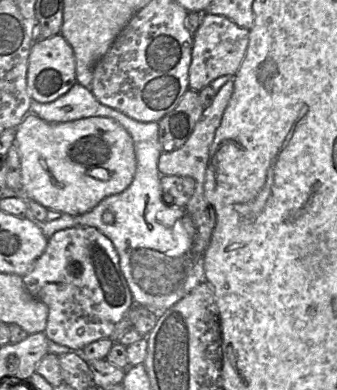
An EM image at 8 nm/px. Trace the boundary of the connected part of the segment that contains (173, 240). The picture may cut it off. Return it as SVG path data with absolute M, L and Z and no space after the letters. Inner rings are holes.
M76 82L64 95L48 103L31 100L30 112L49 123L62 123L89 117L109 117L117 121L130 134L135 149L136 172L131 184L121 193L104 198L90 211L70 215L63 213L59 218L47 221L48 209L34 200L27 200L28 207L33 213L35 221L40 224L43 234L49 239L55 232L72 227L95 227L102 232L111 242L119 255L120 269L131 291L134 304L139 304L149 309L160 317L167 309L190 293L199 283L204 281L203 256L193 254L193 241L195 227L193 221L184 207L167 205L162 198L160 186L161 174L158 171L158 159L162 151L158 143L158 122L141 122L128 115L100 103L90 88ZM109 210L114 213L113 224L105 224L102 214Z

